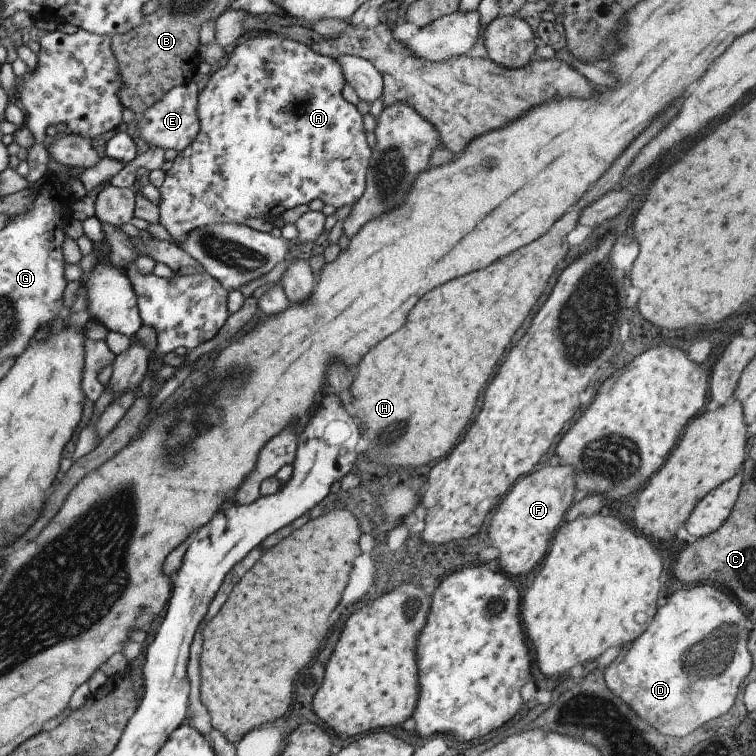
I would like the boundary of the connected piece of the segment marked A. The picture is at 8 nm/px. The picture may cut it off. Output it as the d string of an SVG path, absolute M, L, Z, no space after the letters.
M259 32L259 35L256 36L243 36L243 42L240 41L234 46L232 52L227 54L223 59L225 61L225 65L218 68L215 72L210 73L209 80L204 84L204 87L198 94L198 101L196 106L196 115L199 121L199 128L198 133L195 135L193 142L186 146L181 152L178 152L175 158L172 160L171 167L164 173L164 178L161 186L159 186L158 193L159 193L159 200L158 200L158 211L159 211L159 218L158 223L165 228L165 232L169 235L171 240L176 241L179 243L183 241L186 237L188 232L191 232L193 229L198 229L199 227L208 227L209 225L215 225L216 223L221 224L232 224L232 225L247 225L244 224L249 219L265 219L269 221L273 221L274 219L279 218L285 210L291 210L293 206L299 206L299 204L307 204L311 202L311 200L315 200L318 198L323 202L323 204L331 204L335 208L339 208L339 206L349 206L352 205L354 202L359 200L359 197L363 194L365 190L364 180L366 177L366 170L369 164L369 157L371 150L367 143L365 143L365 132L363 130L363 123L362 123L362 114L356 109L355 105L348 104L342 97L341 97L341 88L345 84L343 75L341 74L339 65L334 61L332 57L324 57L319 56L311 47L308 47L306 44L302 45L301 43L297 43L291 39L283 39L279 35L276 35L273 32L265 33Z

